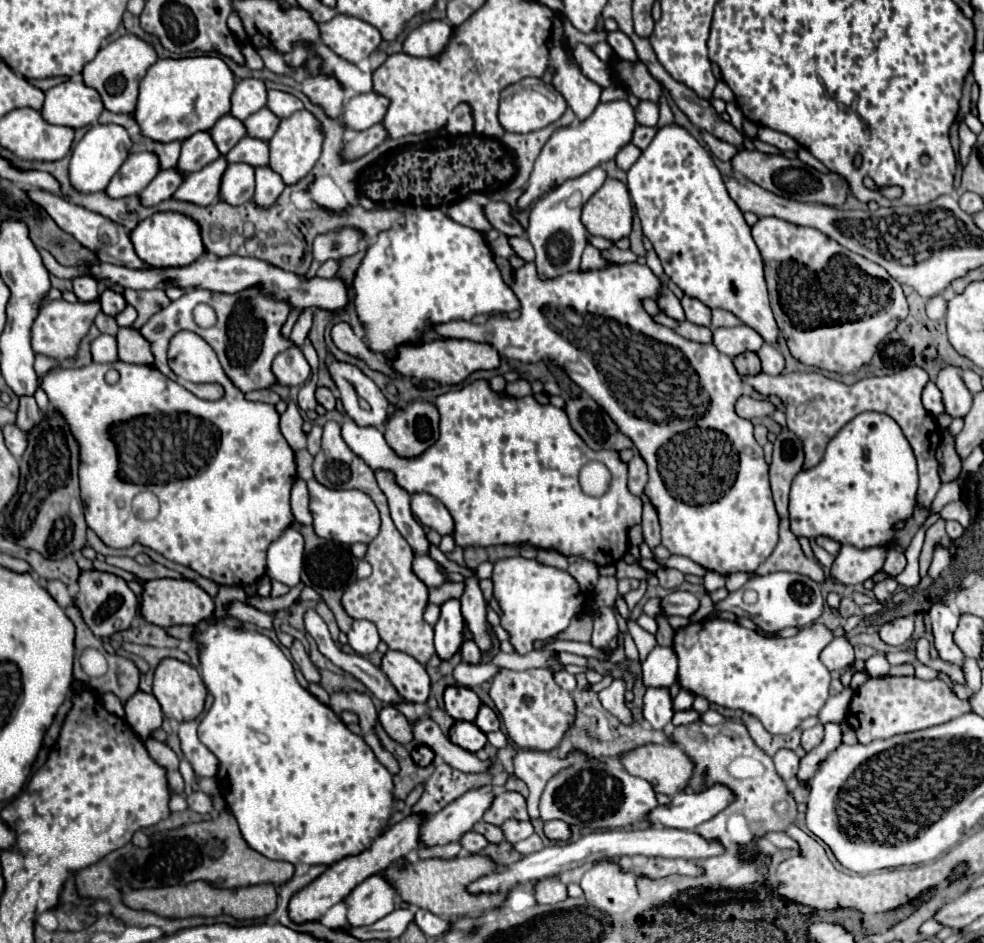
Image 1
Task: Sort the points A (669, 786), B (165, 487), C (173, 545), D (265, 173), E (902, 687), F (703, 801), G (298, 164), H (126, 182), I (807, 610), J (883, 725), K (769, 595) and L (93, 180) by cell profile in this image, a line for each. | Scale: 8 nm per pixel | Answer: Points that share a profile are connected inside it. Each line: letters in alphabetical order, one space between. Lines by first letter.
A
B C
D
E J
F
G
H
I K
L

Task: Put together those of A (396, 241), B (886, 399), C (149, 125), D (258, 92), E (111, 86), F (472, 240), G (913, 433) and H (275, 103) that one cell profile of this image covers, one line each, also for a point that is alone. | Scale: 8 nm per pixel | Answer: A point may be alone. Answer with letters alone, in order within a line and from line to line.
A F
B G
C
D
E
H

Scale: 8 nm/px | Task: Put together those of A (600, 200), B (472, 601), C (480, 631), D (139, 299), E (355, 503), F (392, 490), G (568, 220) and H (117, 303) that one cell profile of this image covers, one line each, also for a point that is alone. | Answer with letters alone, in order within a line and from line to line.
A
B C
D
E
F
G
H

